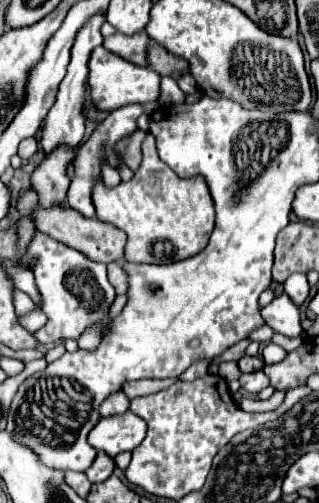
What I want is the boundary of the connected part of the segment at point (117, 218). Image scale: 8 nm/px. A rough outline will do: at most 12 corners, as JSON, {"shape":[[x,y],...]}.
{"shape":[[150,133],[132,181],[94,185],[126,261],[166,265],[214,231],[204,177],[180,179]]}

